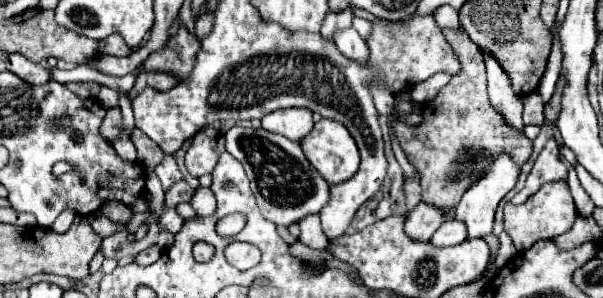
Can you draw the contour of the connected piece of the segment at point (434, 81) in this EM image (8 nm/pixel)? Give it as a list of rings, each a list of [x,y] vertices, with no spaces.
[[[436,72],[432,78],[416,82],[412,86],[412,100],[416,100],[418,104],[430,102],[432,98],[436,98],[436,94],[440,92],[442,86],[446,86],[450,82],[450,74],[448,72]]]

